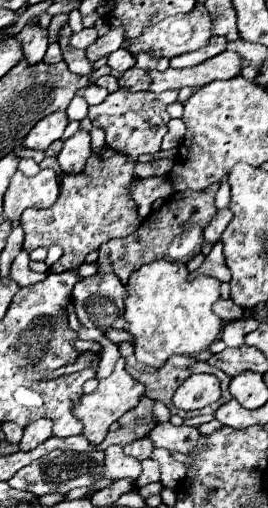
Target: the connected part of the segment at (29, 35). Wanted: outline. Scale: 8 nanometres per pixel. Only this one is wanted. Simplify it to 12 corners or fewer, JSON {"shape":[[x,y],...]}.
{"shape":[[31,24],[17,34],[25,60],[39,64],[47,52],[47,30]]}

